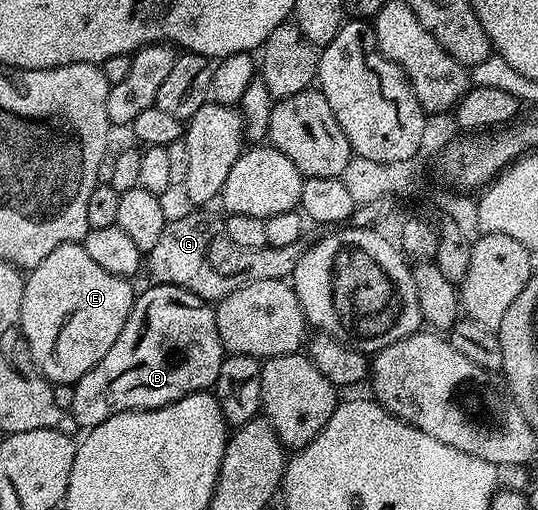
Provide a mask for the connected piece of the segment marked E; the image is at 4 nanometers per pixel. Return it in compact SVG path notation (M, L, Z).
M82 242L57 245L57 249L53 249L53 253L49 253L49 257L45 257L45 261L41 261L41 265L30 268L29 274L26 276L23 284L21 325L23 326L23 336L27 342L27 347L31 351L31 360L48 381L52 384L75 384L81 376L85 373L89 373L89 369L93 369L93 365L97 365L97 361L101 361L101 357L105 357L105 353L109 353L109 349L113 349L113 341L117 341L121 329L125 329L125 321L129 317L129 313L135 304L137 291L136 288L131 288L131 285L133 285L131 279L122 279L113 273L105 273L105 269L101 269L101 265L94 263L94 261L89 258L89 253L85 253Z

